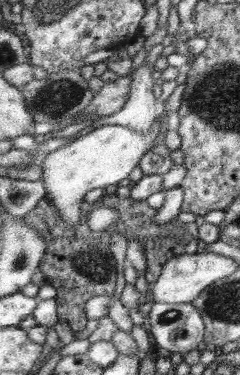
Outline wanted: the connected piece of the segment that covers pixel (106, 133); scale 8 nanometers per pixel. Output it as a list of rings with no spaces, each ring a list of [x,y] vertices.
[[[158,118],[148,132],[134,132],[118,124],[101,125],[84,131],[76,140],[48,154],[41,163],[43,176],[40,180],[46,188],[45,197],[52,200],[62,220],[71,226],[81,223],[80,209],[83,200],[88,198],[87,193],[94,189],[105,189],[108,185],[116,185],[122,179],[129,178],[132,170],[158,139],[160,129],[162,127]]]

